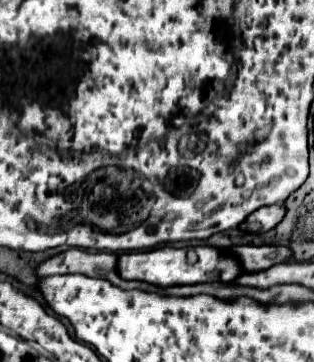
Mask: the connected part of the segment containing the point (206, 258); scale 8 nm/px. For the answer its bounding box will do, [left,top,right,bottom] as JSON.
[117,247,243,287]

